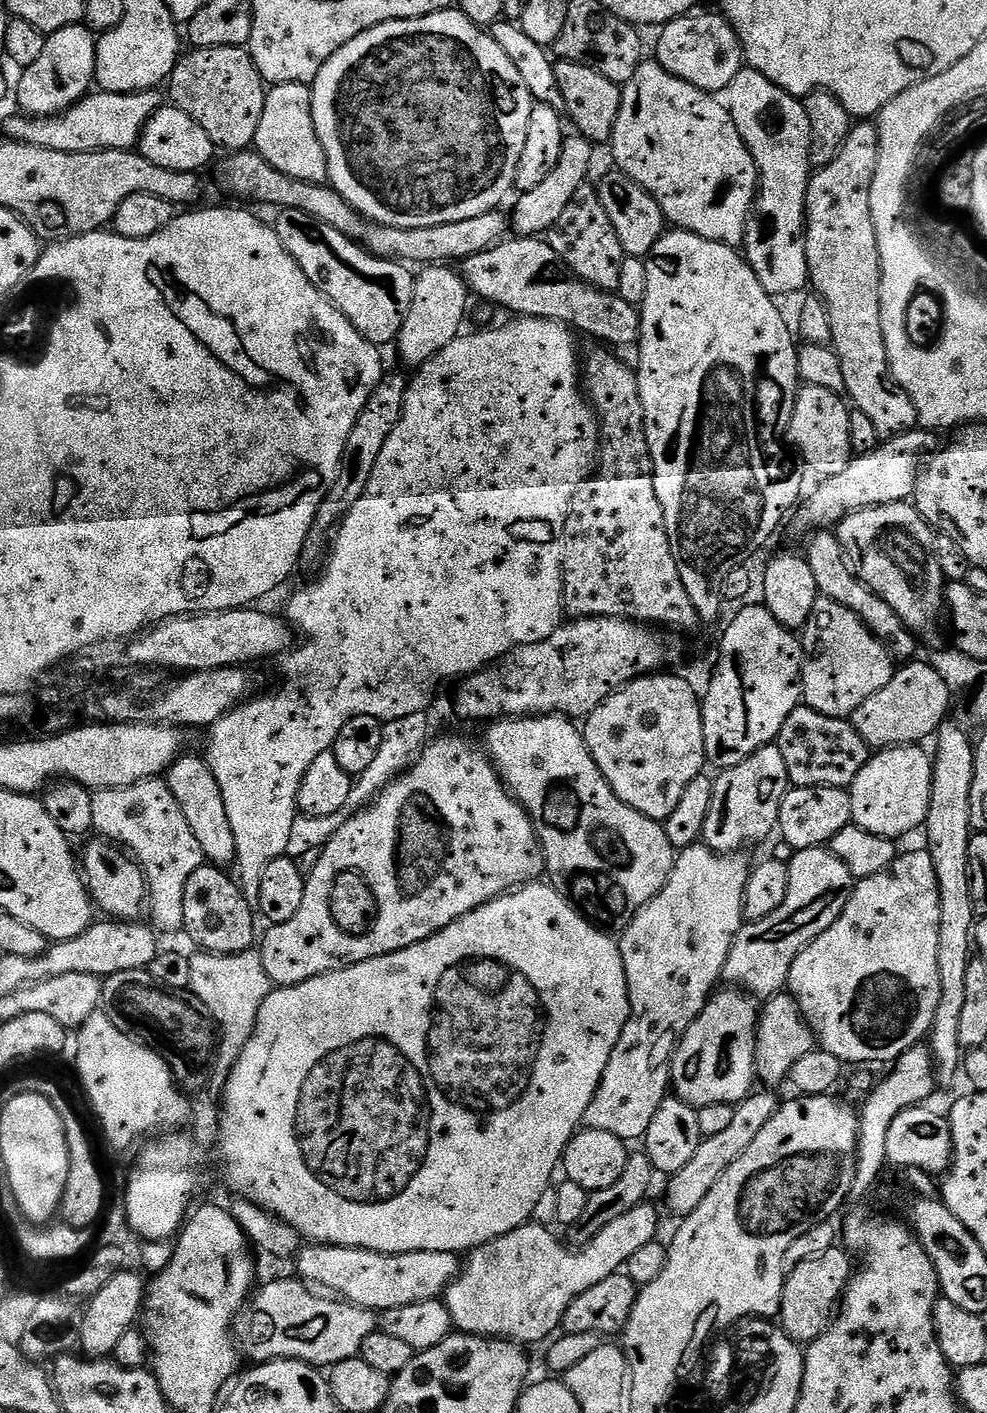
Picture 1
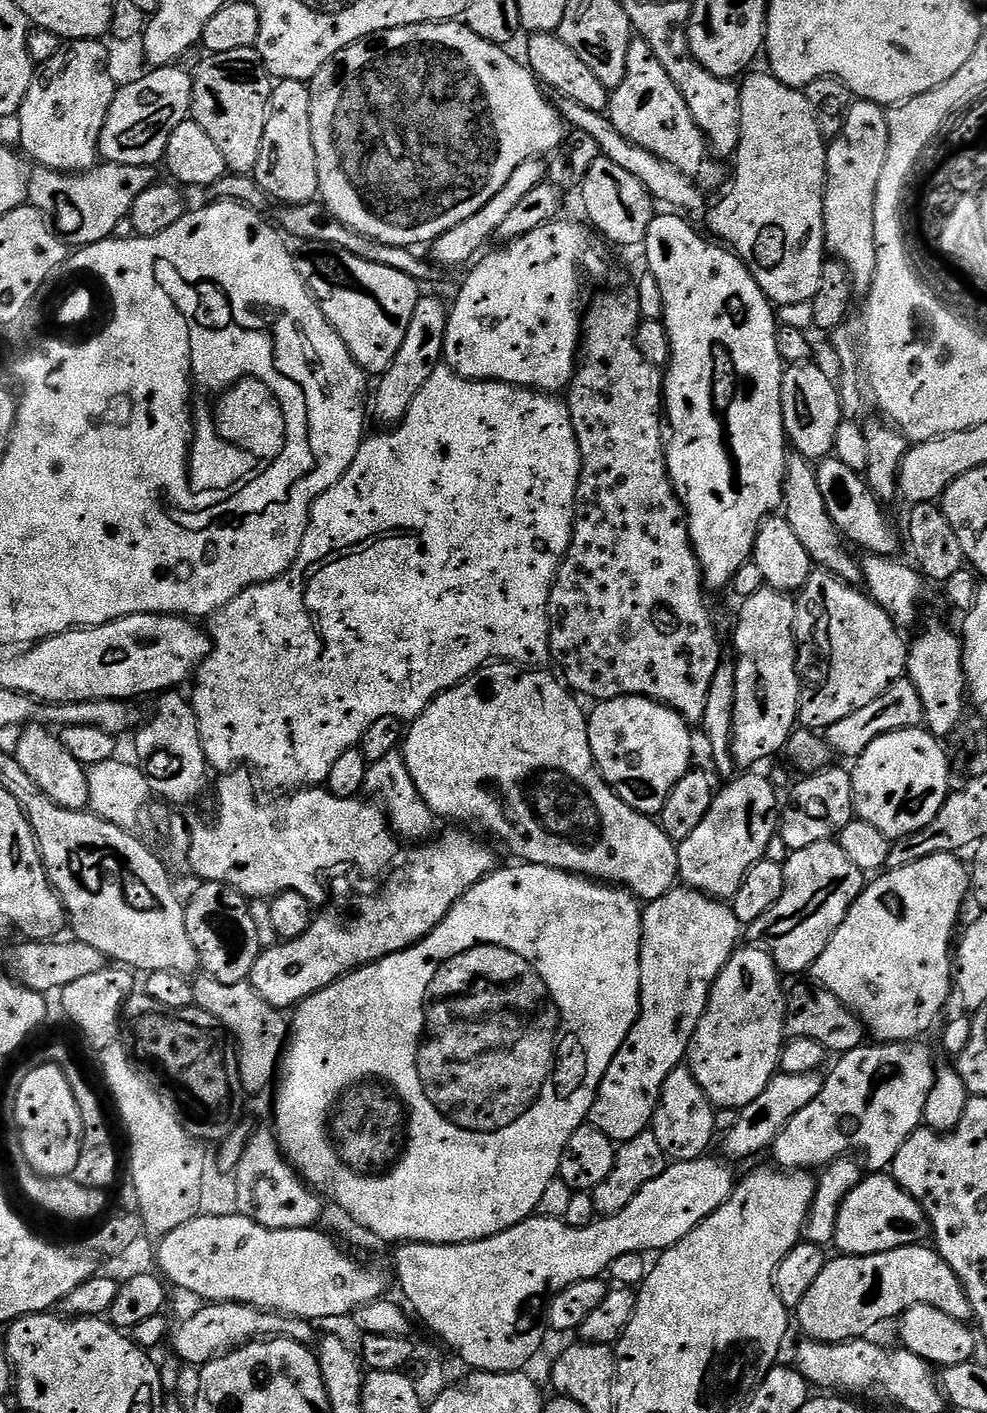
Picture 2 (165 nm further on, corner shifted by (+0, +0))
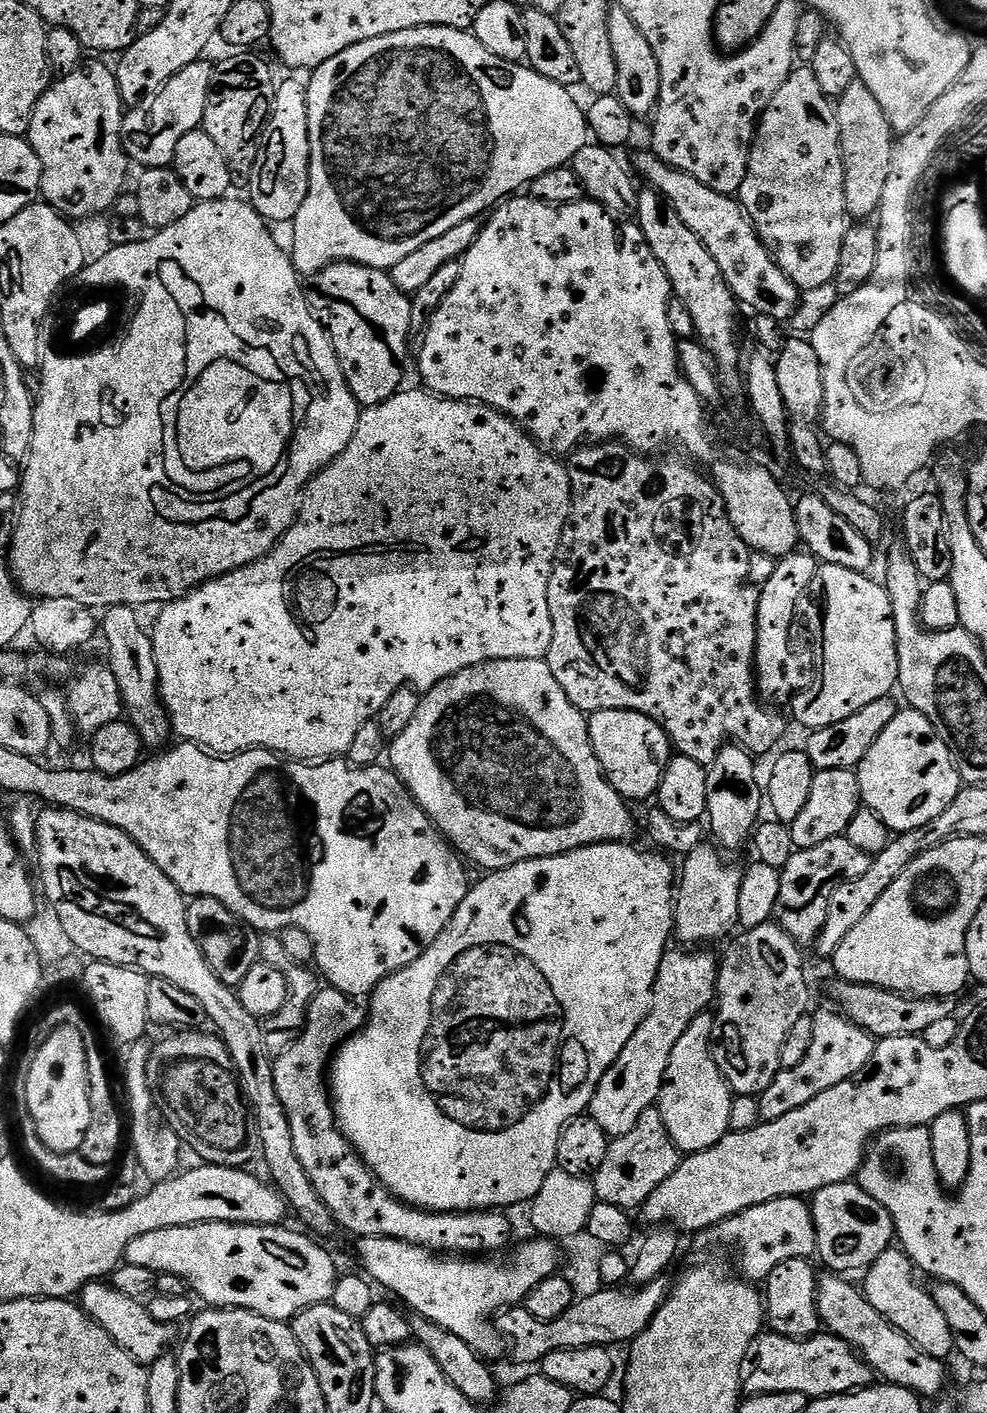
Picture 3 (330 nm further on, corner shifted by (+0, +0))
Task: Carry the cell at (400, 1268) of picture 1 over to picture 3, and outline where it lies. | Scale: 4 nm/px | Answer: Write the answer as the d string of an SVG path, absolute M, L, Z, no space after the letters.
M214 1220L210 1224L191 1224L190 1226L174 1226L166 1230L153 1230L151 1234L142 1234L142 1238L134 1238L130 1246L126 1246L124 1260L134 1266L146 1266L146 1270L165 1276L177 1276L184 1280L189 1289L192 1288L205 1300L205 1305L213 1309L218 1308L245 1308L248 1312L253 1312L259 1316L265 1316L271 1320L288 1322L295 1318L302 1310L306 1310L315 1304L327 1304L332 1298L332 1256L324 1248L319 1248L317 1241L311 1235L303 1231L291 1232L288 1226L277 1226L274 1224L225 1224L222 1220Z

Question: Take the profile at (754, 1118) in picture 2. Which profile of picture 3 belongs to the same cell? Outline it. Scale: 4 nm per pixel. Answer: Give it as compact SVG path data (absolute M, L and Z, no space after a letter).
M843 1012L815 1013L812 1025L814 1038L810 1042L810 1050L806 1050L806 1058L802 1058L798 1066L781 1068L774 1082L770 1082L770 1086L766 1086L759 1096L761 1121L777 1120L790 1114L790 1110L806 1106L806 1102L814 1102L818 1094L830 1090L830 1086L838 1086L838 1082L846 1082L846 1078L858 1074L858 1070L870 1062L877 1041L869 1032L846 1019Z

